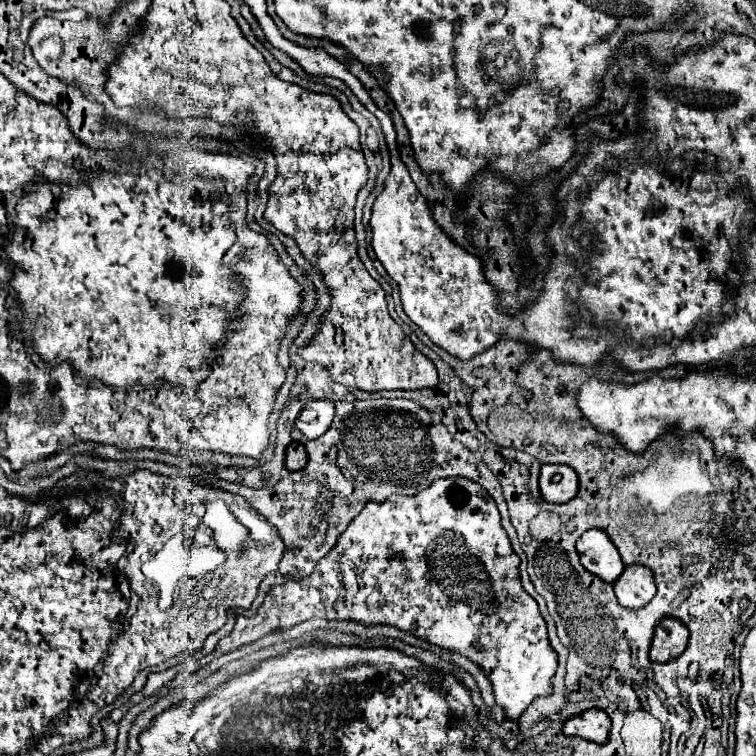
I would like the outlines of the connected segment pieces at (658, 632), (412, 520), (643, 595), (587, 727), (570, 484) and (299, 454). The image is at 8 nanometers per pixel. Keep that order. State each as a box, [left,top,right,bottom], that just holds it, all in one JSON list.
[[649,617,689,663],[229,477,557,719],[613,565,655,609],[563,709,611,743],[539,465,579,503],[285,443,307,471]]

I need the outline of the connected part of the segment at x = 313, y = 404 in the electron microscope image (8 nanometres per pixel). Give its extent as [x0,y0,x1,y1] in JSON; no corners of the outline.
[295,399,335,439]

